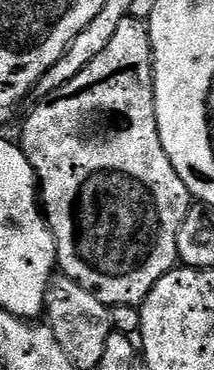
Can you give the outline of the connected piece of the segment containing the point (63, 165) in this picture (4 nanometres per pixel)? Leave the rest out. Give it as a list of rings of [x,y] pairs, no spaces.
[[[126,18],[120,21],[116,28],[116,33],[112,36],[112,41],[68,85],[60,85],[51,95],[39,98],[39,103],[30,111],[30,116],[26,119],[26,124],[22,127],[22,139],[20,146],[22,152],[28,157],[36,176],[37,186],[40,188],[40,206],[44,212],[44,218],[50,224],[50,231],[54,234],[56,249],[58,250],[57,270],[65,278],[76,281],[92,297],[96,297],[101,303],[106,304],[111,309],[117,307],[137,308],[148,297],[148,293],[168,272],[175,270],[179,262],[178,257],[178,234],[180,225],[184,217],[192,206],[192,196],[190,191],[180,181],[180,173],[172,165],[168,153],[164,153],[164,145],[160,141],[158,132],[158,122],[156,121],[156,101],[154,100],[154,54],[150,44],[149,26],[141,19]]]

